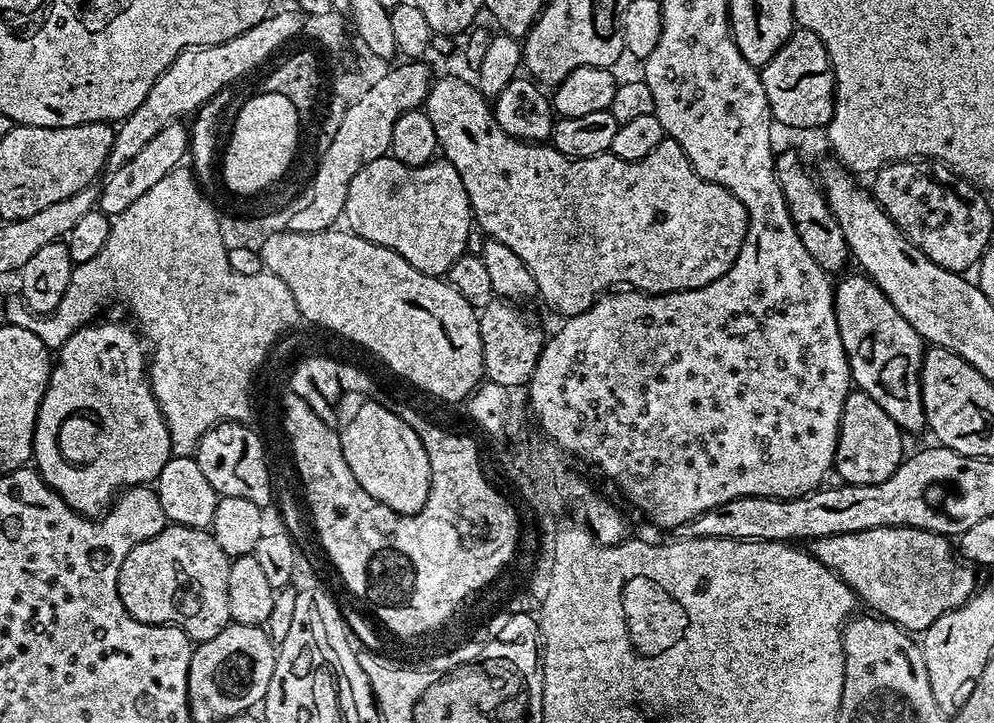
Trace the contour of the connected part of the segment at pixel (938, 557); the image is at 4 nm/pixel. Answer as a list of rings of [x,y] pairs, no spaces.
[[[875,528],[823,536],[811,541],[810,551],[815,560],[836,573],[859,599],[861,596],[877,617],[891,620],[912,634],[924,633],[931,624],[938,622],[938,618],[942,618],[942,614],[961,608],[978,587],[977,569],[961,559],[953,541],[921,528]]]

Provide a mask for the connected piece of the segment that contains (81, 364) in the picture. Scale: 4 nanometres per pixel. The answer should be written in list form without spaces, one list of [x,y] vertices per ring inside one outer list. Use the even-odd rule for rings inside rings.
[[[108,320],[105,324],[93,322],[86,327],[78,329],[58,350],[58,362],[53,363],[52,372],[48,375],[48,389],[44,391],[44,397],[38,410],[36,429],[32,435],[32,460],[40,473],[40,477],[48,483],[55,492],[69,504],[76,512],[83,516],[99,517],[108,511],[114,497],[125,488],[151,485],[162,474],[162,466],[171,460],[174,453],[170,442],[170,430],[164,421],[162,410],[152,393],[152,384],[148,381],[149,357],[146,355],[146,344],[139,331],[131,323],[115,324]]]

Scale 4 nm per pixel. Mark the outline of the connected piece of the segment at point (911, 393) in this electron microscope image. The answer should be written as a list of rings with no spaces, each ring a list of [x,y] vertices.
[[[852,276],[845,284],[837,283],[834,288],[838,330],[848,355],[852,383],[859,391],[870,394],[870,398],[874,398],[874,402],[878,402],[878,406],[882,406],[882,410],[886,410],[905,433],[923,433],[926,425],[920,367],[926,351],[925,341],[921,340],[914,326],[894,310],[890,298],[886,298],[871,280],[860,276]]]

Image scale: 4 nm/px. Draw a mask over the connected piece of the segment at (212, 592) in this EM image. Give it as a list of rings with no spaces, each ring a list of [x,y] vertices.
[[[169,523],[161,532],[154,534],[154,538],[133,546],[130,554],[126,554],[126,558],[118,570],[118,594],[122,598],[122,606],[126,606],[126,610],[131,616],[138,618],[138,622],[146,622],[147,624],[174,624],[177,628],[181,628],[188,635],[189,640],[193,642],[214,638],[223,628],[228,627],[232,620],[232,615],[230,614],[230,594],[228,593],[229,582],[230,558],[222,550],[222,546],[218,546],[218,542],[212,536],[211,531],[174,523]]]

